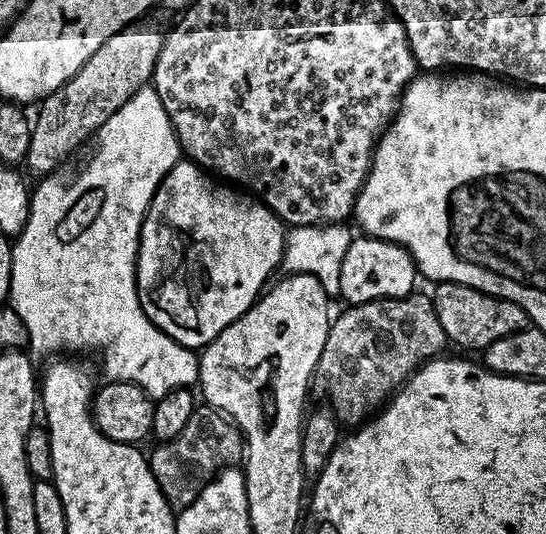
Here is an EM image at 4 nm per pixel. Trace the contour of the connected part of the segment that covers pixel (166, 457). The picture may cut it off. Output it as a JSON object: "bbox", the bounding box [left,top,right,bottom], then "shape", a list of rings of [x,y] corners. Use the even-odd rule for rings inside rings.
{"bbox":[148,404,244,512],"shape":[[[209,404],[195,405],[180,436],[170,442],[158,442],[155,447],[148,454],[150,471],[156,476],[156,484],[160,484],[166,503],[175,512],[188,508],[219,470],[237,467],[244,458],[244,439],[238,427],[222,411]]]}

